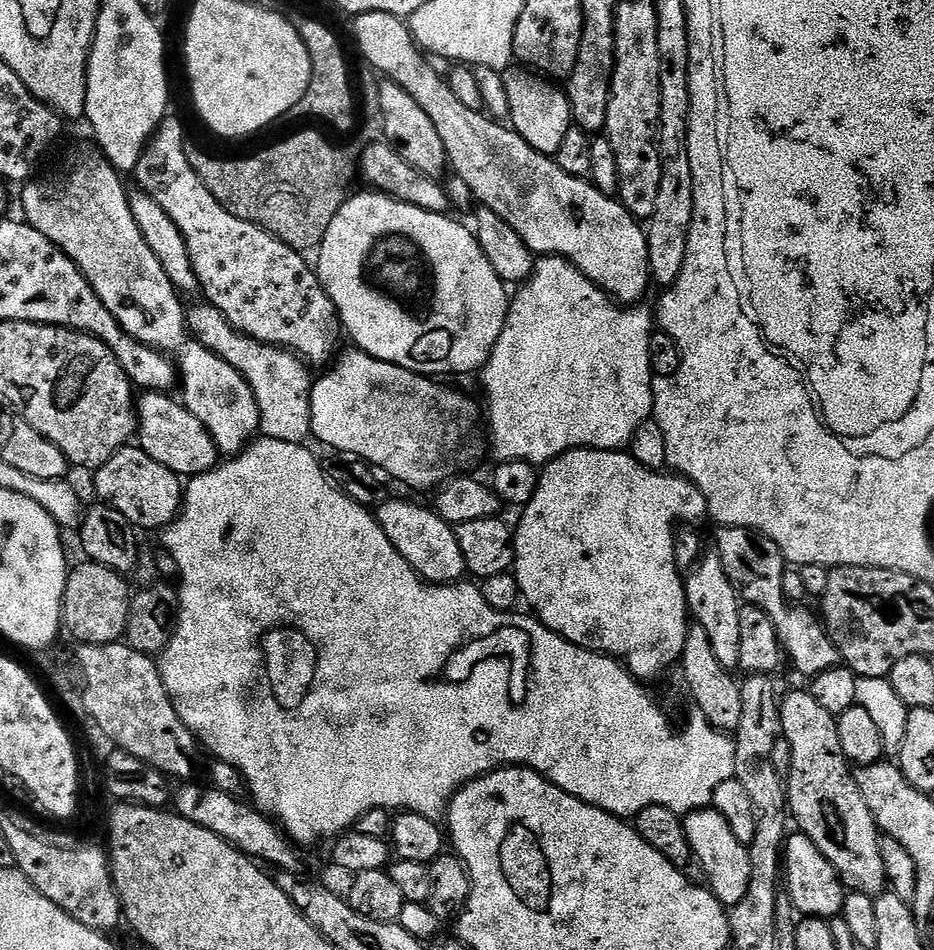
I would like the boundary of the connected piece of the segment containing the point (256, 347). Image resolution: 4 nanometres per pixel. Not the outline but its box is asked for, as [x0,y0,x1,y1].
[186,302,314,444]

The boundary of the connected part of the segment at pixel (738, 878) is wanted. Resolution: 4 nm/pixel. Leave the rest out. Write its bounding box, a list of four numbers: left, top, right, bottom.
[683,807,750,906]

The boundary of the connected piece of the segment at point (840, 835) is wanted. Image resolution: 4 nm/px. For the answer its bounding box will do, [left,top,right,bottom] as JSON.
[780,691,889,897]

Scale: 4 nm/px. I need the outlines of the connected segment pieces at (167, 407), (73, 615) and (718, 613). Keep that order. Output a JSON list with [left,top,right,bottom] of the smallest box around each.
[[138,390,221,478],[62,562,133,644],[684,555,742,670]]

